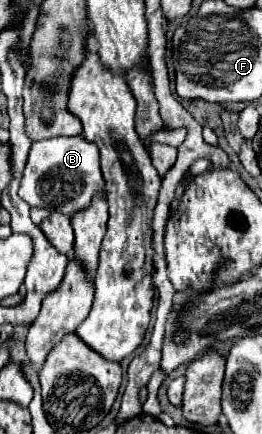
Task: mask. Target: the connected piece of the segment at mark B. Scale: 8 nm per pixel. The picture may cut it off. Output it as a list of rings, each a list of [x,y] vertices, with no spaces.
[[[83,135],[55,137],[47,141],[35,141],[29,151],[29,159],[21,177],[19,197],[31,207],[43,207],[73,217],[77,211],[87,209],[97,195],[105,193],[105,181],[101,173],[101,157],[95,143]]]

